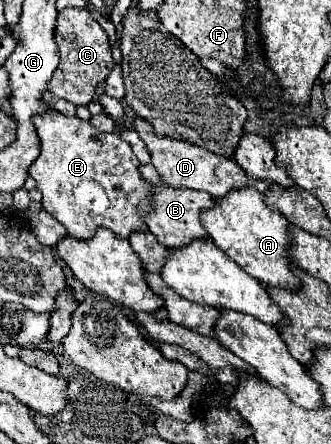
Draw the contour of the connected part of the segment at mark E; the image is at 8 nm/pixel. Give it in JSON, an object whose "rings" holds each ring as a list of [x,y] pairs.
{"rings":[[[52,108],[42,116],[34,116],[34,124],[40,138],[40,156],[32,164],[30,176],[44,196],[44,210],[64,224],[70,236],[90,240],[98,228],[108,228],[118,238],[148,232],[138,210],[150,206],[154,186],[142,178],[140,162],[128,142],[122,142],[114,132],[104,134],[90,122],[78,116],[68,118]]]}

